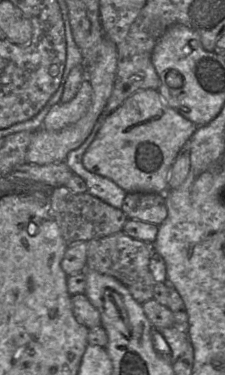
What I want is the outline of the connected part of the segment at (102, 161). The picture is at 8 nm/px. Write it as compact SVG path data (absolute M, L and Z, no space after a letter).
M139 90L104 119L82 163L89 172L112 180L126 193L165 193L171 165L197 127L169 107L157 90Z

